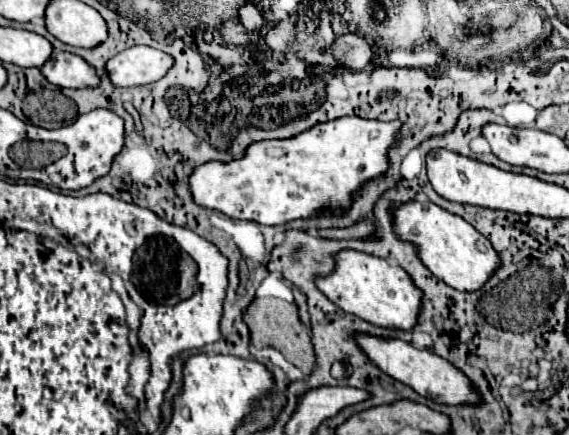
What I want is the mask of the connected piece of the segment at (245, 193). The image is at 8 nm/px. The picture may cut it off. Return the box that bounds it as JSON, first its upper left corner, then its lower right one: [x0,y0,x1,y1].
[188,117,400,225]

